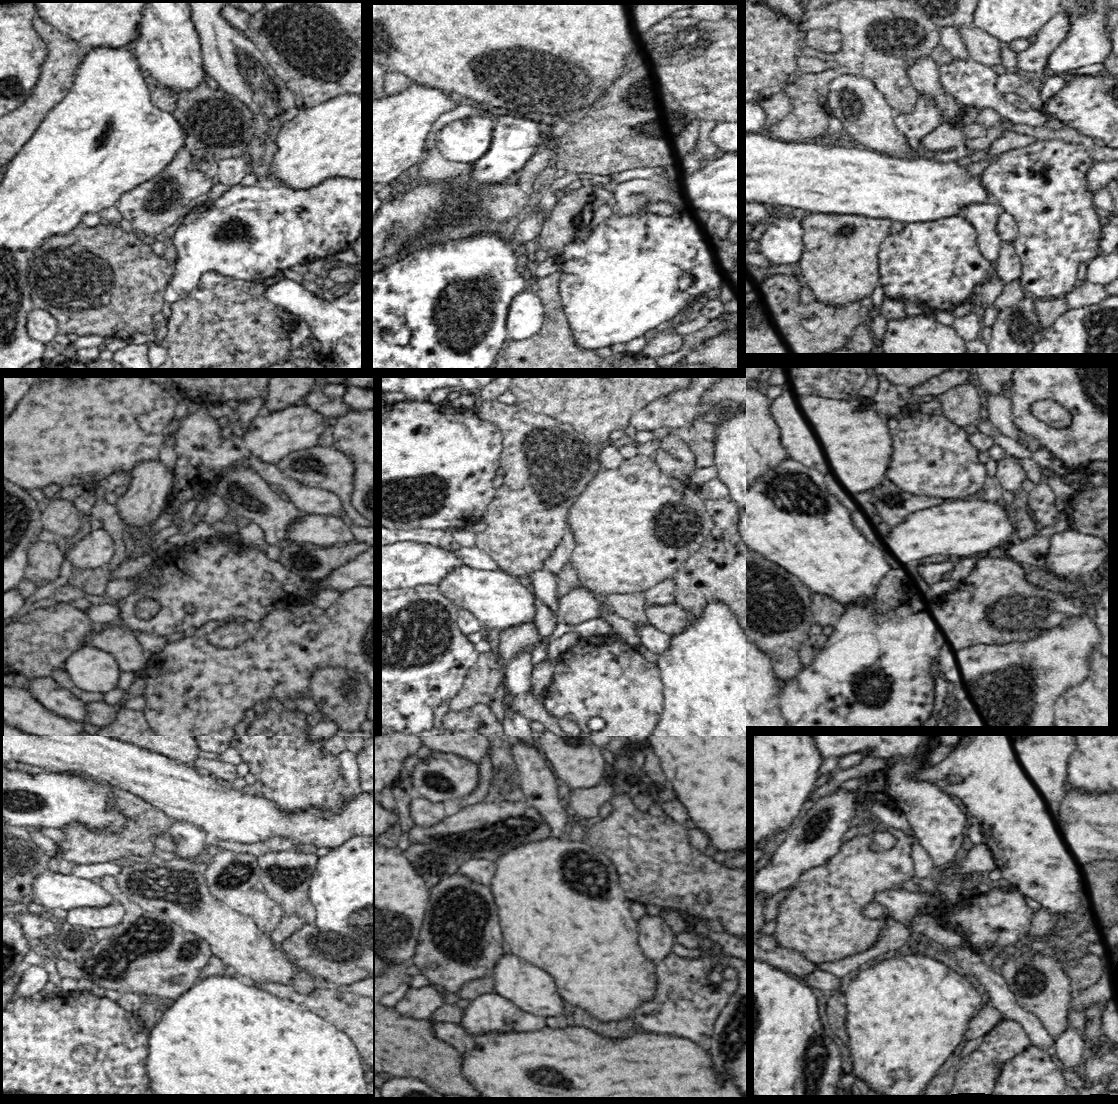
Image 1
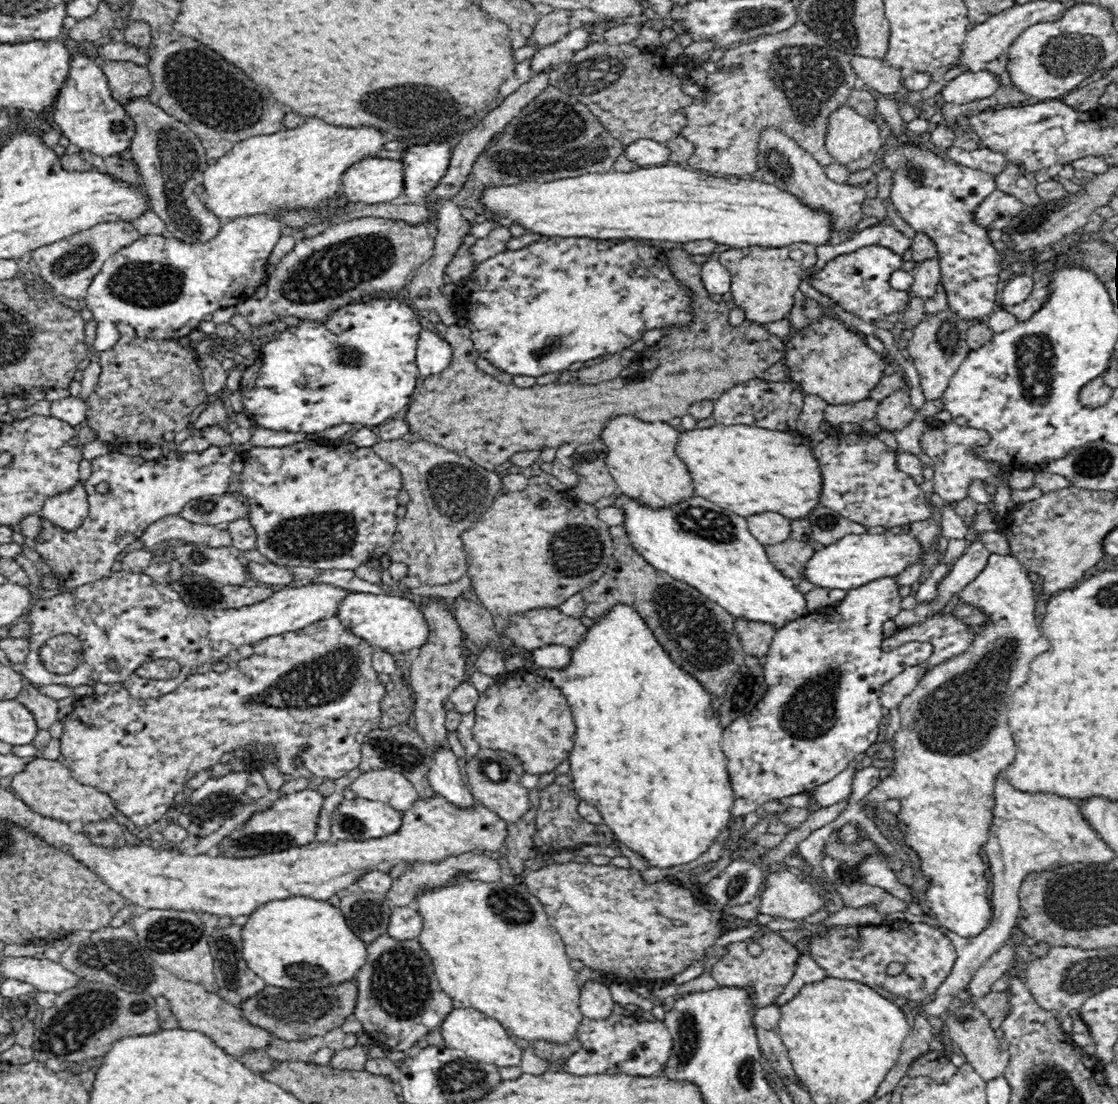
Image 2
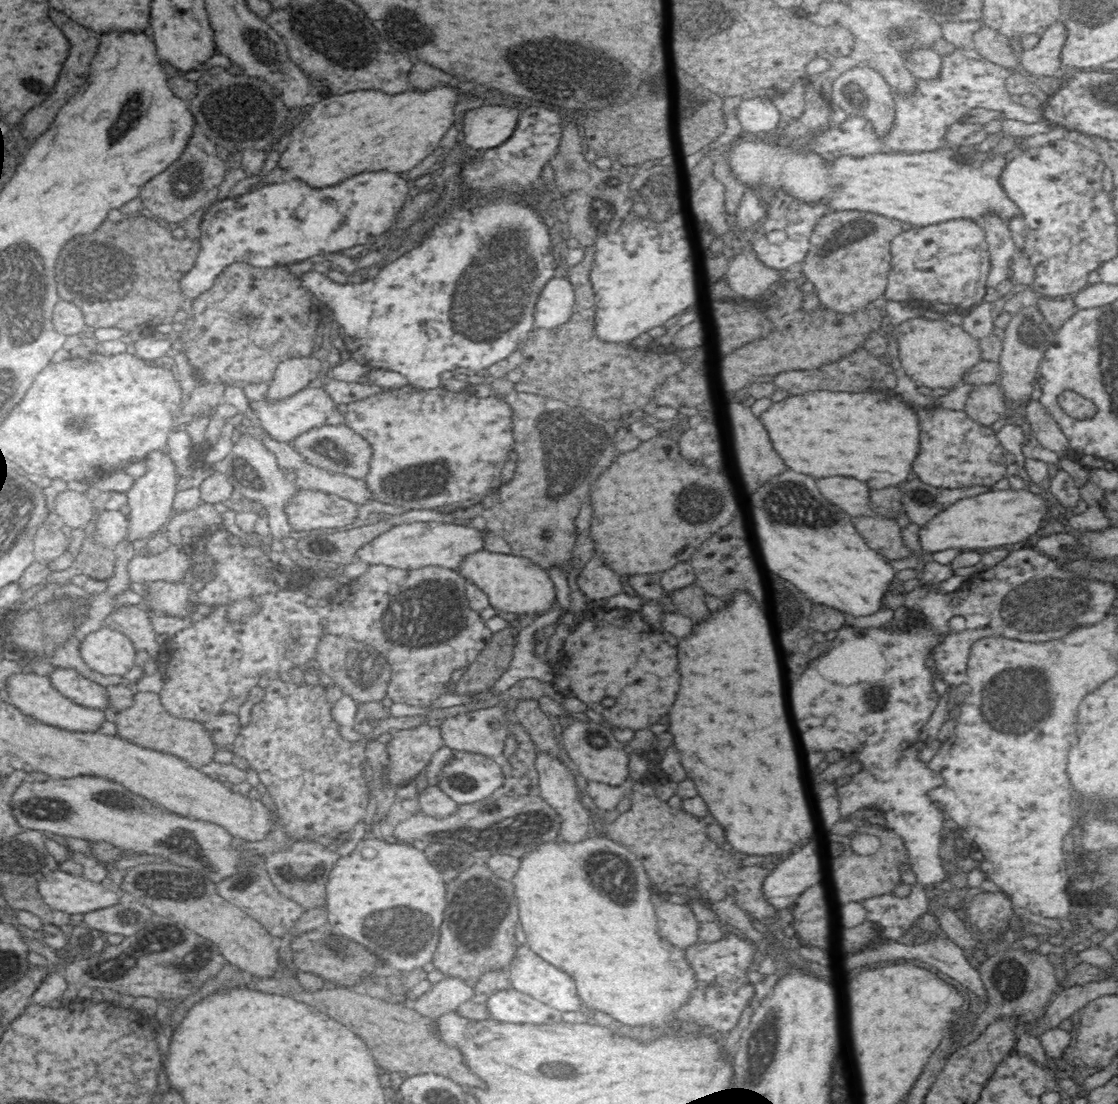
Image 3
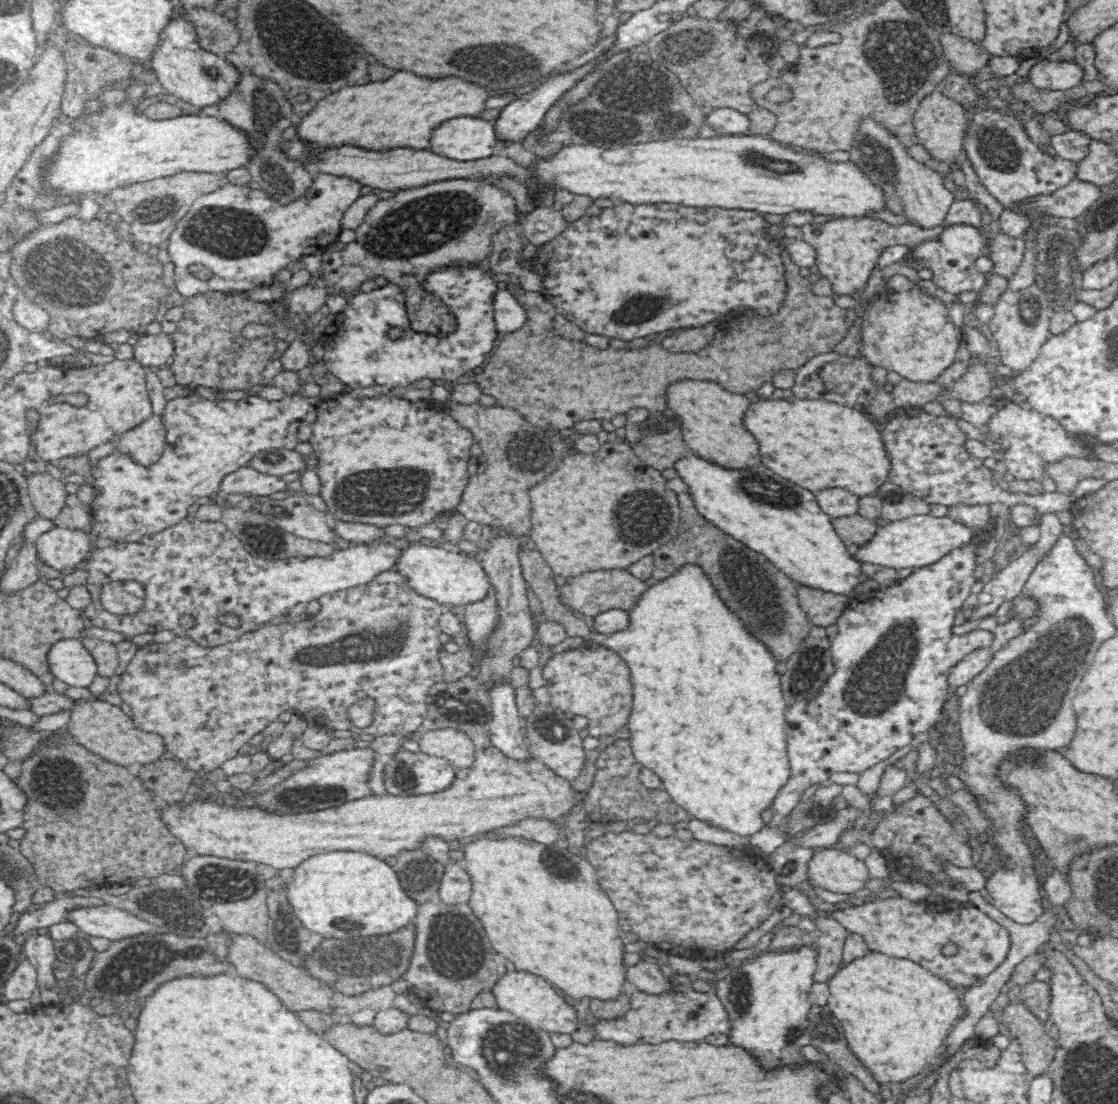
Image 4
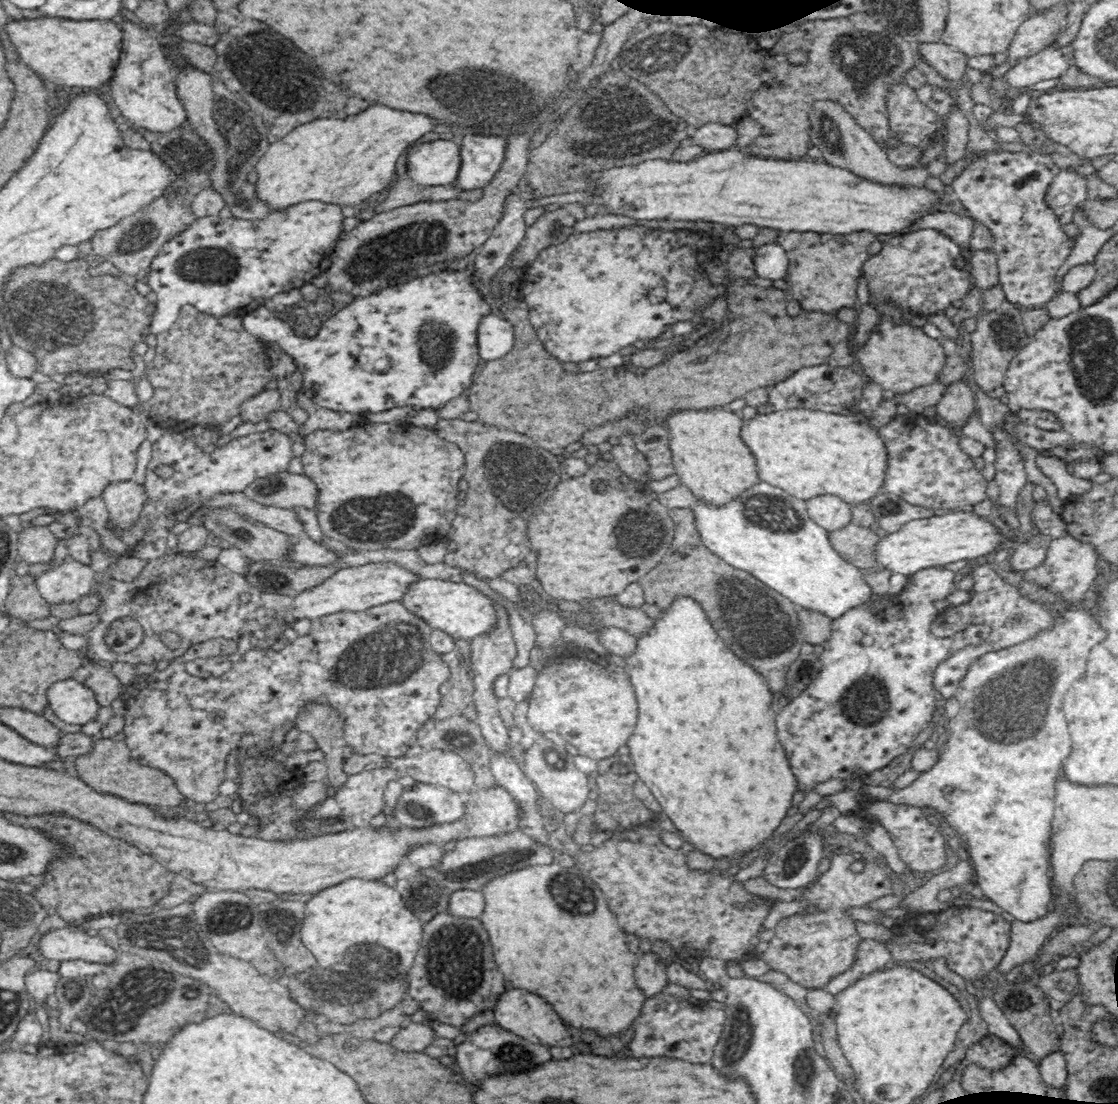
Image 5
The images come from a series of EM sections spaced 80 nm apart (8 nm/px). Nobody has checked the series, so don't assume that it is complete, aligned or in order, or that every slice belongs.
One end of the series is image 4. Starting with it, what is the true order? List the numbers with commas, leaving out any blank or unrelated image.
4, 2, 5, 1, 3

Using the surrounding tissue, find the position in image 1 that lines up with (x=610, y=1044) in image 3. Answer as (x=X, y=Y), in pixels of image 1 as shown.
(x=589, y=1048)

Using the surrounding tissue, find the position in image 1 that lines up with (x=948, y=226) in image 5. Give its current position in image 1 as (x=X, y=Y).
(x=970, y=211)

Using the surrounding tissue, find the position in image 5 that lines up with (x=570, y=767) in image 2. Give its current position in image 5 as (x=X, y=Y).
(x=626, y=750)

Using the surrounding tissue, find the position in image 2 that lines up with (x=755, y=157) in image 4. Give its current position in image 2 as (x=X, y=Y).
(x=665, y=185)

